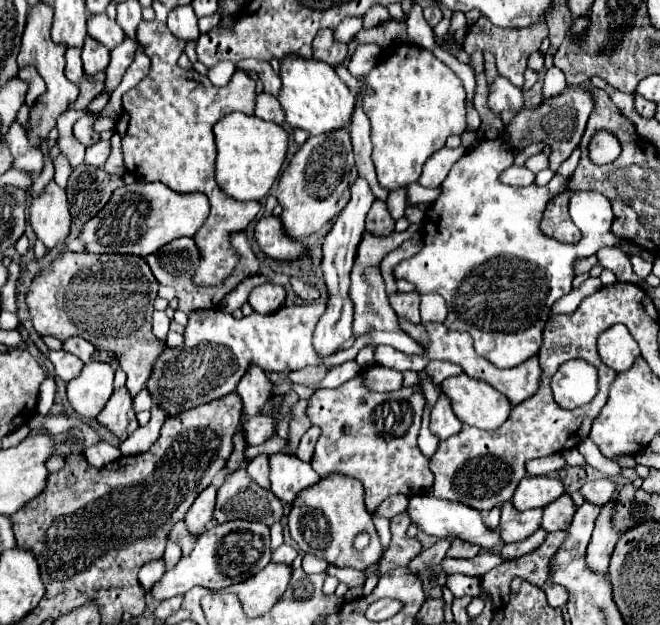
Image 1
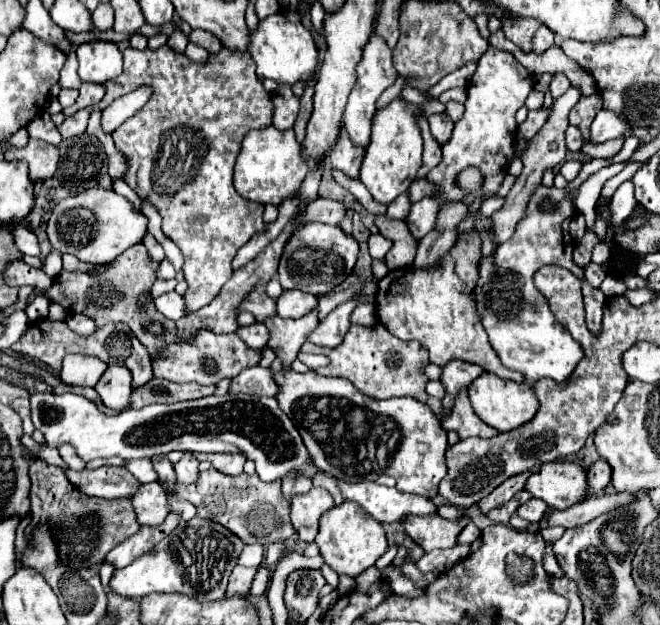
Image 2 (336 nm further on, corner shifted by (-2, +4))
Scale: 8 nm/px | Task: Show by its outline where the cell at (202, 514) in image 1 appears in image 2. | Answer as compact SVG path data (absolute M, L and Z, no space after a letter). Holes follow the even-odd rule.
M184 454L176 464L174 464L174 472L178 482L182 484L190 484L194 482L194 478L198 478L198 460L192 454Z

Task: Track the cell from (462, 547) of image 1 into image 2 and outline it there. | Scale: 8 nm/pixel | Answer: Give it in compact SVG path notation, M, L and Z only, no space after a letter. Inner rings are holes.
M438 514L428 516L408 516L404 522L406 534L424 550L452 548L458 542L458 534L464 530L462 522L446 520Z

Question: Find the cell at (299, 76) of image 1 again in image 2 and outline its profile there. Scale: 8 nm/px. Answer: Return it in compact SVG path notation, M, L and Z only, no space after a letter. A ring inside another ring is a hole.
M278 10L276 14L260 20L256 30L250 32L248 52L258 66L256 74L272 78L278 84L294 86L296 82L308 82L310 78L314 78L318 68L318 48L314 46L312 34L302 26L298 12Z

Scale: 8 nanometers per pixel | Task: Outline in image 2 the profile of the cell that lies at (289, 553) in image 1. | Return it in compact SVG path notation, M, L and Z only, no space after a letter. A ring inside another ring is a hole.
M234 566L230 578L228 578L228 588L224 598L232 598L232 596L246 596L246 592L250 592L250 584L252 578L256 574L256 568L246 568L246 566Z

